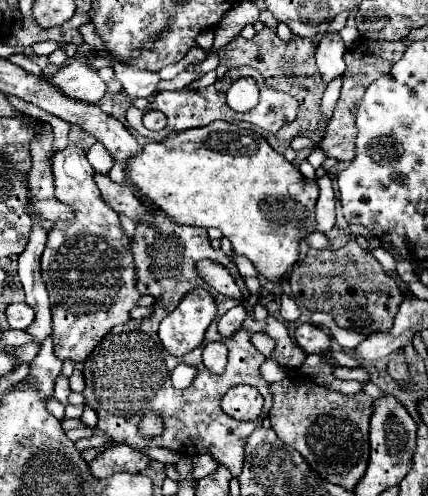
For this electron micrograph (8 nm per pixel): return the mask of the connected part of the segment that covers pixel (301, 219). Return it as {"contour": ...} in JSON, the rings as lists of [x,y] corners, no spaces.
{"contour":[[[217,120],[203,128],[179,132],[179,136],[171,134],[161,144],[147,144],[129,162],[125,172],[141,196],[157,204],[157,208],[171,220],[187,226],[219,228],[223,236],[231,240],[233,252],[245,254],[257,272],[271,282],[281,282],[299,258],[299,242],[315,232],[315,202],[319,196],[317,184],[313,180],[307,182],[299,168],[285,160],[285,156],[277,154],[255,130],[245,130]]]}

